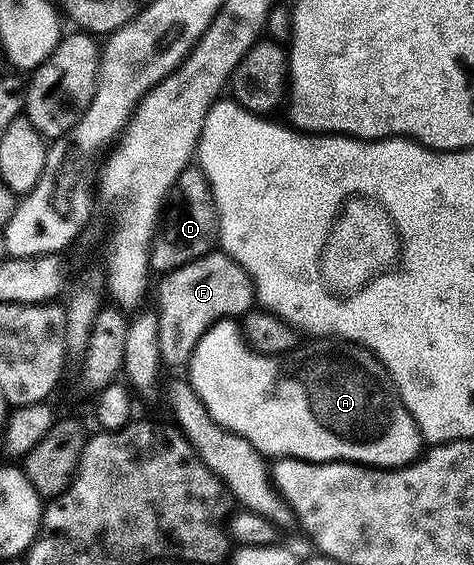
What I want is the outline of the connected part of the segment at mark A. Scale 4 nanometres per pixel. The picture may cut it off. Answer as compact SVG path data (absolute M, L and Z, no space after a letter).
M219 319L219 321L202 336L198 345L194 349L192 359L186 368L186 378L191 383L202 405L222 425L227 431L238 433L254 445L254 449L265 457L275 457L277 459L305 459L311 463L358 463L365 467L378 467L381 469L395 469L406 467L409 463L416 462L422 455L422 440L420 430L410 417L406 405L402 405L400 396L396 394L395 387L392 386L392 379L386 373L386 369L379 363L372 352L358 343L345 343L343 341L316 341L313 347L301 346L299 349L279 357L274 355L260 355L253 351L244 339L244 334L240 332L239 322L230 319Z

